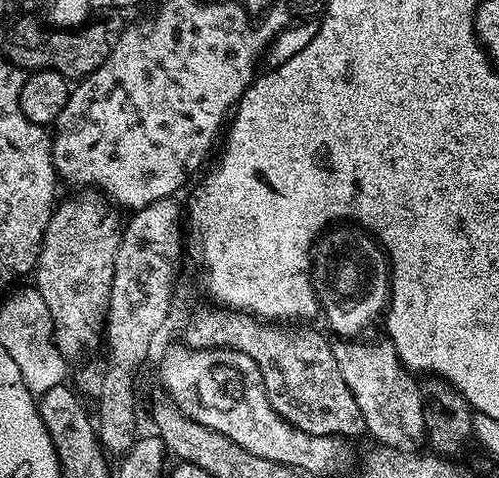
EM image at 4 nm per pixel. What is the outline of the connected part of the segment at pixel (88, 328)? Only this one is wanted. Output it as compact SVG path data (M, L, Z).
M87 189L80 199L67 199L54 208L47 231L43 235L37 266L33 271L33 283L42 293L53 319L53 338L59 352L68 359L79 357L95 346L105 331L107 302L113 289L113 265L117 261L121 234L120 212L100 192Z

